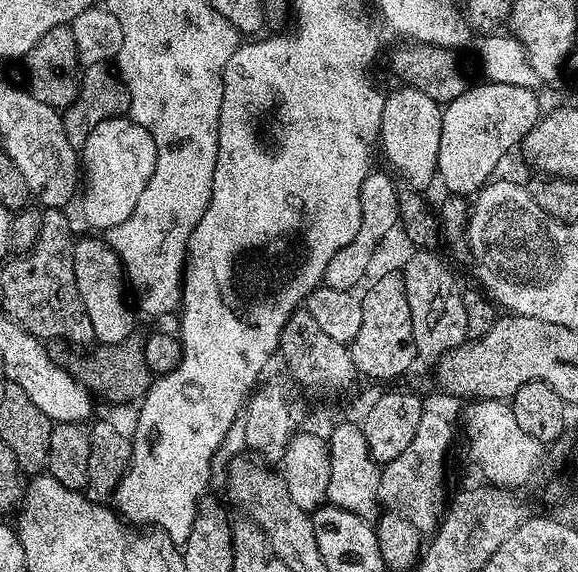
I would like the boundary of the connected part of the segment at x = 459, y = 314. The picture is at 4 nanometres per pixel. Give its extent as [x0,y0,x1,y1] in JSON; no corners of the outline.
[401,249,468,365]

